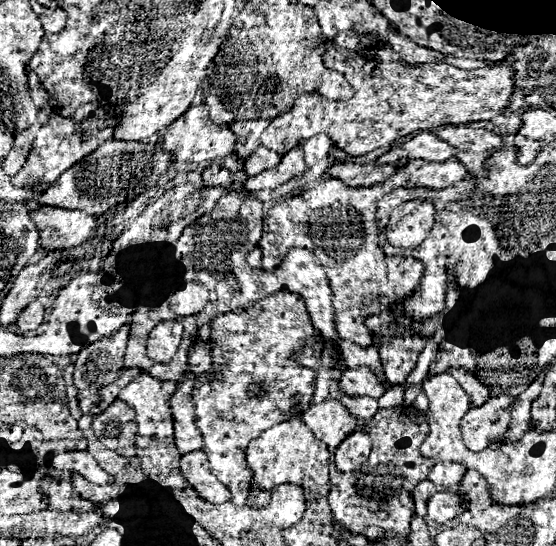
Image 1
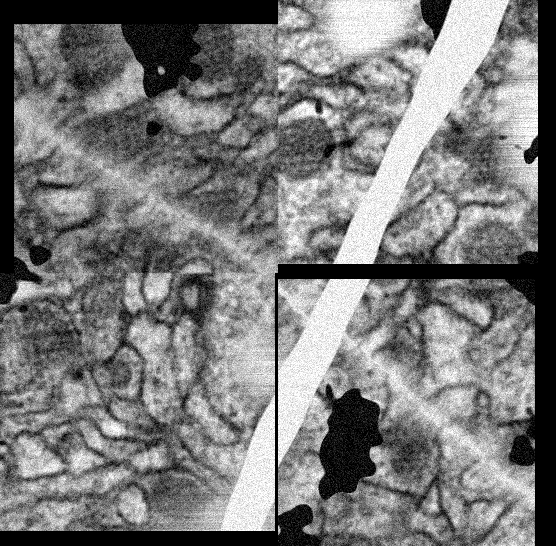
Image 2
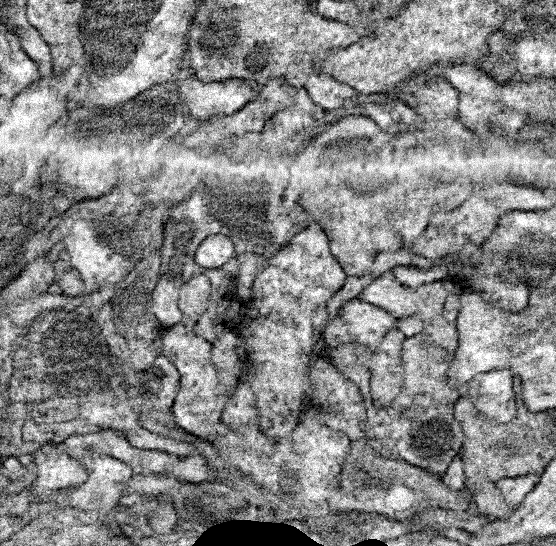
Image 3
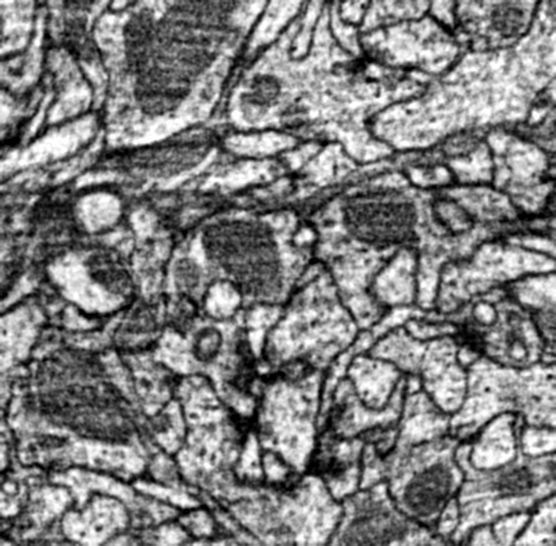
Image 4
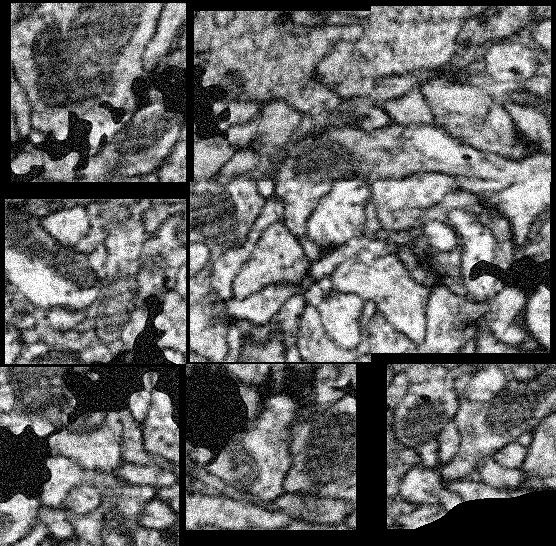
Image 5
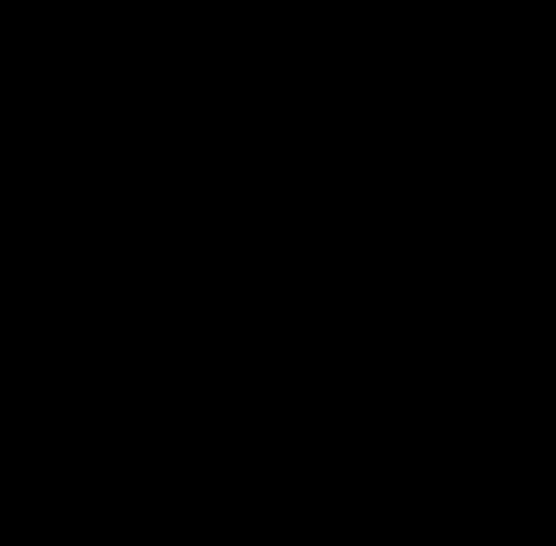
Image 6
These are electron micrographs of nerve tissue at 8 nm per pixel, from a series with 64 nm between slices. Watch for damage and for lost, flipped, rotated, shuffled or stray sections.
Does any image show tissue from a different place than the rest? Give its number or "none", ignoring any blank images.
none

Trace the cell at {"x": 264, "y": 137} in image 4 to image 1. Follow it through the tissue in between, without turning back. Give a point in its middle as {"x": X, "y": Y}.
{"x": 192, "y": 138}

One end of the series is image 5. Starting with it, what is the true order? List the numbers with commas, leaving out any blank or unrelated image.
5, 4, 3, 2, 1

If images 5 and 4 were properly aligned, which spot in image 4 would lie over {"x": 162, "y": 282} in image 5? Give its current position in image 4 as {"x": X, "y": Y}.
{"x": 192, "y": 300}

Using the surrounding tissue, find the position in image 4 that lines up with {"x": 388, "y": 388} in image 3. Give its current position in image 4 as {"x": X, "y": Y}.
{"x": 391, "y": 443}

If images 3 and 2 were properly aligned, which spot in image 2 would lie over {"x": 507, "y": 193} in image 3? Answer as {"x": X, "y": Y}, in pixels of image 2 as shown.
{"x": 466, "y": 187}

